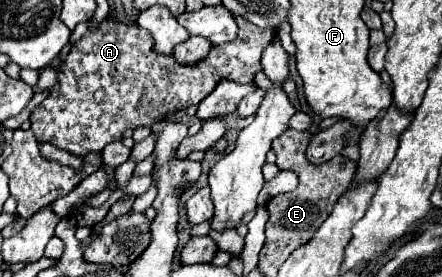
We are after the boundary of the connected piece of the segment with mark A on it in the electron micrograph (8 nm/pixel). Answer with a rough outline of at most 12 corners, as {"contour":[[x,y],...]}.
{"contour":[[243,17],[195,65],[119,21],[89,29],[31,113],[39,143],[99,153],[129,127],[251,83],[275,29]]}

